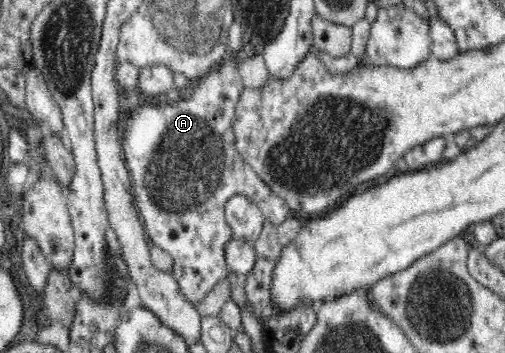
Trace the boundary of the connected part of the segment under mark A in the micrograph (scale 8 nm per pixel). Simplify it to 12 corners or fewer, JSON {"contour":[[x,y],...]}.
{"contour":[[236,53],[188,99],[144,101],[121,148],[148,240],[198,307],[227,278],[236,149]]}

